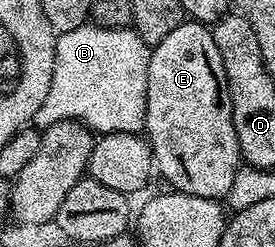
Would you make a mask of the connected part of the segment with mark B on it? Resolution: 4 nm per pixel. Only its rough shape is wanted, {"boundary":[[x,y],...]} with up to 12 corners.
{"boundary":[[93,23],[57,34],[33,124],[146,128],[151,46]]}

